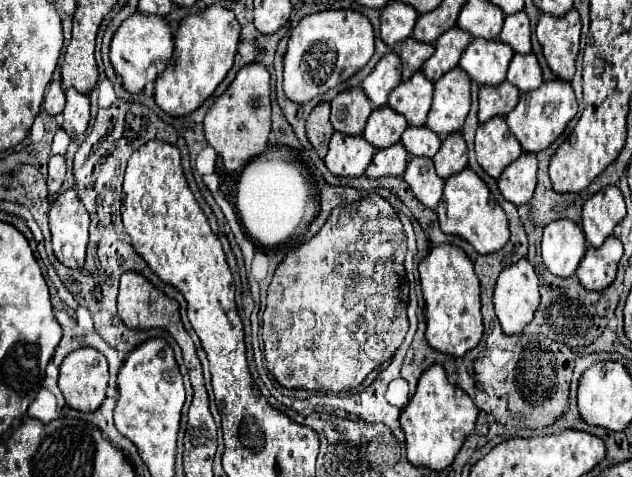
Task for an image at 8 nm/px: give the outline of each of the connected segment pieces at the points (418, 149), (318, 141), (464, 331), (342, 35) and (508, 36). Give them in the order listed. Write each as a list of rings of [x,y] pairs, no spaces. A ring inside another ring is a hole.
[[[406,127],[402,133],[402,145],[410,155],[422,155],[422,157],[434,157],[440,149],[440,137],[430,131],[428,127]]]
[[[324,101],[324,103],[316,105],[306,119],[308,141],[312,143],[312,147],[314,147],[314,151],[318,153],[320,159],[326,157],[332,133],[334,133],[334,129],[332,129],[332,123],[330,123],[330,103]]]
[[[436,245],[430,249],[428,257],[420,261],[420,285],[426,299],[426,341],[436,351],[462,357],[478,345],[482,339],[482,313],[480,313],[480,283],[468,255],[454,245]]]
[[[328,9],[328,11],[306,15],[292,29],[292,35],[288,39],[288,51],[284,55],[284,83],[282,83],[284,95],[294,103],[312,101],[314,97],[326,93],[328,89],[336,87],[338,83],[346,81],[356,71],[360,71],[370,61],[372,55],[374,55],[374,29],[362,13],[352,9],[338,9],[338,11]]]
[[[524,11],[508,15],[504,19],[504,27],[500,39],[508,43],[516,53],[530,53],[530,25]]]

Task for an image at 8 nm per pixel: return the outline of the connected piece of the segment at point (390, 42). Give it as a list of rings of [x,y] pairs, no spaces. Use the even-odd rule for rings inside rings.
[[[388,1],[388,5],[382,9],[382,17],[380,17],[382,41],[388,47],[396,47],[412,33],[416,19],[418,19],[418,13],[416,13],[416,9],[410,9],[410,5],[402,5],[398,1]]]

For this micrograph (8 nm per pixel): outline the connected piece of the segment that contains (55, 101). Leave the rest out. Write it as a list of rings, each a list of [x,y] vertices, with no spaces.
[[[52,81],[46,89],[46,97],[44,97],[44,109],[50,113],[50,115],[60,115],[62,109],[64,109],[64,103],[66,103],[66,97],[64,97],[64,91],[60,87],[60,81]]]

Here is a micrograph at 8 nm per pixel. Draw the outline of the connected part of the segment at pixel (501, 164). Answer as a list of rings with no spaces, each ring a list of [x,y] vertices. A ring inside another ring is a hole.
[[[492,117],[476,131],[476,161],[494,179],[522,155],[520,143],[510,133],[504,117]]]

